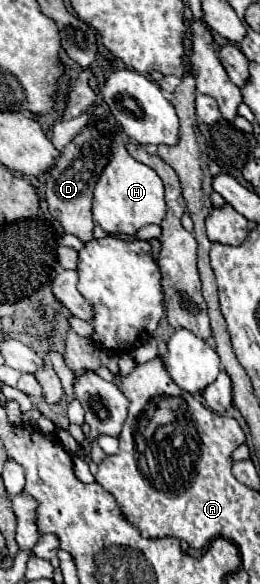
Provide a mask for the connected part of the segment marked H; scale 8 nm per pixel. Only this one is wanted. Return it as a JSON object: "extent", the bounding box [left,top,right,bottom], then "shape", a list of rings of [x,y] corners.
{"extent":[92,130,166,236],"shape":[[[118,130],[112,132],[108,164],[104,166],[94,188],[94,206],[92,206],[94,224],[102,226],[112,236],[116,232],[136,234],[140,228],[148,224],[160,225],[166,210],[164,186],[160,176],[150,166],[144,166],[126,152],[126,140],[128,138],[124,132]]]}

